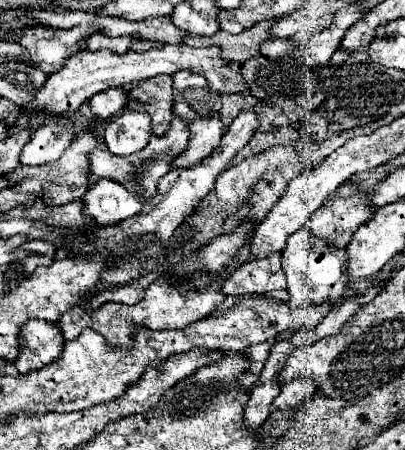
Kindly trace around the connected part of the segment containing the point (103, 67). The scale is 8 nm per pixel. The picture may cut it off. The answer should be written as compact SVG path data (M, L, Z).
M158 46L152 48L148 52L132 52L128 50L122 56L116 56L110 50L98 50L98 52L76 52L70 60L66 60L64 68L50 74L46 84L40 88L40 92L34 96L34 106L42 110L54 110L54 112L76 112L80 108L80 104L84 104L86 100L90 100L90 96L114 88L114 86L122 86L122 84L130 84L136 80L146 80L158 74L174 74L178 70L190 70L196 74L202 74L210 88L214 88L214 92L218 94L240 94L246 90L246 82L242 80L242 76L238 76L232 68L230 62L222 58L222 50L218 46L210 46L210 48L190 48L190 46Z

